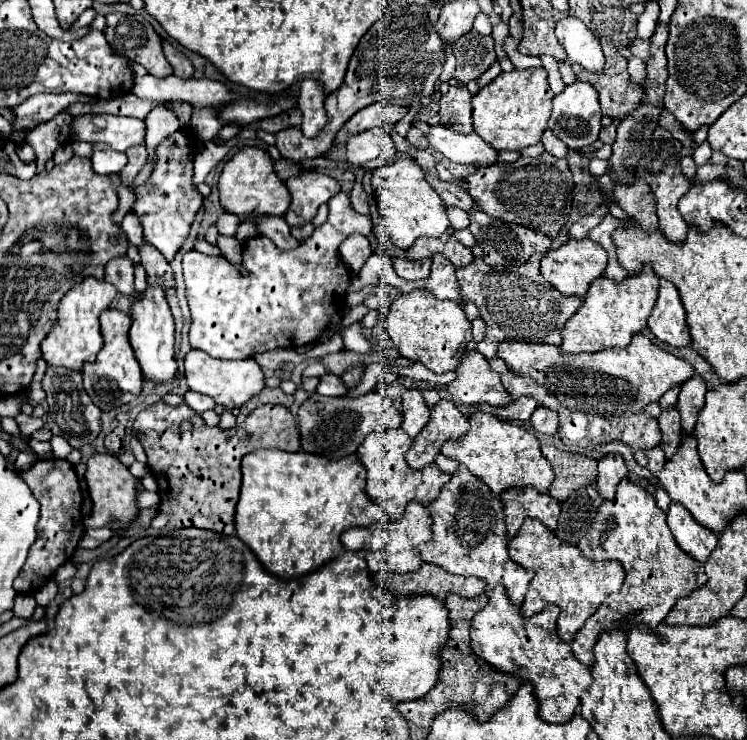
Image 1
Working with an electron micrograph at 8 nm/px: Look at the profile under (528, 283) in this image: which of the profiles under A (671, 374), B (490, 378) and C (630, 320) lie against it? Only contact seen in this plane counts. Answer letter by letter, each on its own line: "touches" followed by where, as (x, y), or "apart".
A: touches (524, 340)
B: touches (481, 354)
C: touches (568, 320)

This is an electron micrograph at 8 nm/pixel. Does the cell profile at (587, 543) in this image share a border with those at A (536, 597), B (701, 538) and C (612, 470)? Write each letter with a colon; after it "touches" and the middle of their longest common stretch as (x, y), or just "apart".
A: touches (610, 595)
B: touches (678, 544)
C: touches (616, 489)

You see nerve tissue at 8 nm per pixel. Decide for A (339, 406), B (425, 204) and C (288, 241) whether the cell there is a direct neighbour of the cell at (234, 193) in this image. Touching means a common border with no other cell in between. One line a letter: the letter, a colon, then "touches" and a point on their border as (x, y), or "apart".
A: apart
B: apart
C: touches (263, 217)

